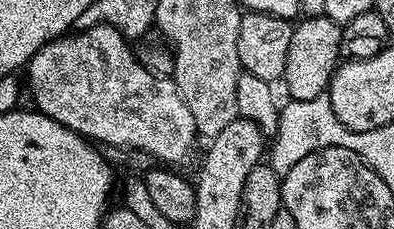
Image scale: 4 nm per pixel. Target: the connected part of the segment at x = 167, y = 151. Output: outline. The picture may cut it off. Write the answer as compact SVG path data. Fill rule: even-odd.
M111 25L79 29L42 45L25 66L34 108L92 142L124 145L127 149L149 154L156 162L178 166L175 164L190 155L191 144L197 140L193 115L189 115L189 107L185 107L185 99L181 99L174 80L145 71L136 50L127 45L130 45L128 38Z

